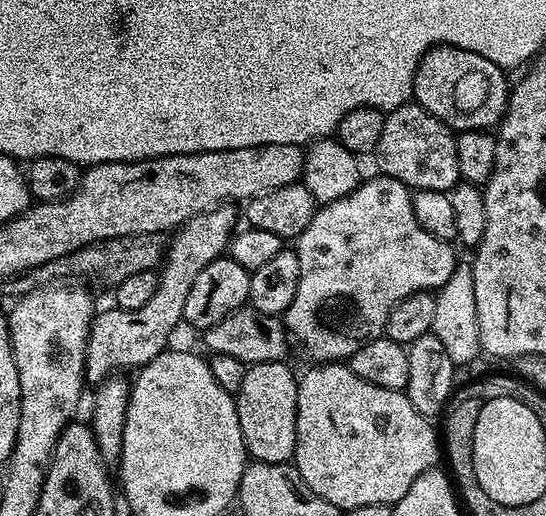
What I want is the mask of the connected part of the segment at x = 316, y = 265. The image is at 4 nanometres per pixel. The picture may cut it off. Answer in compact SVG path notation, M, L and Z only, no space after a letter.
M376 176L370 181L369 178L362 180L351 195L343 195L343 199L320 206L311 223L307 223L304 231L295 238L301 278L299 291L295 291L295 299L283 320L296 348L298 345L310 357L310 362L348 362L359 347L384 334L387 319L400 301L407 299L407 295L441 289L459 264L450 242L435 239L419 227L409 186L394 177Z

